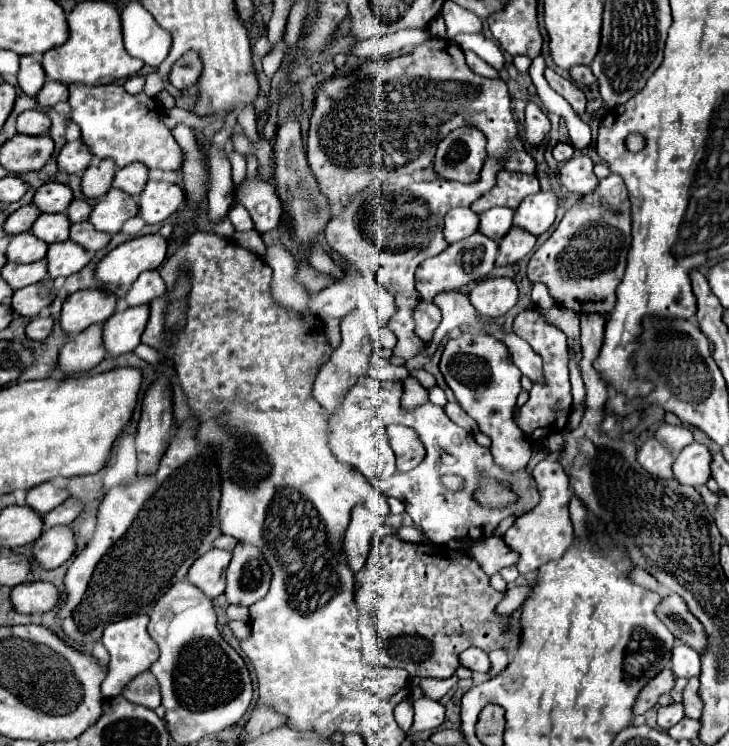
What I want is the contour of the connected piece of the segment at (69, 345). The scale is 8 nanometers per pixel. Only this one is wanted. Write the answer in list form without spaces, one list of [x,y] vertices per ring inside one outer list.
[[[90,326],[84,334],[70,338],[58,354],[58,368],[64,376],[76,376],[92,370],[104,360],[102,326]]]

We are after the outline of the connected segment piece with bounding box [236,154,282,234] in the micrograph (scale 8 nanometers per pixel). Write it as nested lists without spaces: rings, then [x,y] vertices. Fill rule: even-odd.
[[[248,154],[246,162],[248,162],[248,176],[246,182],[240,186],[236,198],[246,206],[256,224],[256,230],[262,234],[276,228],[276,216],[282,216],[282,202],[272,184],[256,182],[256,168],[258,168],[256,156]]]

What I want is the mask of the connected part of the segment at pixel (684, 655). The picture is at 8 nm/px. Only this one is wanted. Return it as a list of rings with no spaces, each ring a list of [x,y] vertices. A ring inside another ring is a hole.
[[[678,642],[674,646],[672,654],[672,672],[676,678],[698,678],[700,676],[700,654],[686,646],[684,642]]]

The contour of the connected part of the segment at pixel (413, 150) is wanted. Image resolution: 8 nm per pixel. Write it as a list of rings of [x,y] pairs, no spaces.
[[[430,38],[424,46],[418,46],[412,54],[408,56],[402,56],[402,58],[390,58],[386,62],[366,62],[362,64],[358,70],[354,70],[352,74],[348,76],[342,76],[342,78],[328,78],[322,86],[318,86],[316,90],[316,106],[314,106],[314,114],[310,118],[310,132],[308,132],[308,162],[310,162],[310,168],[312,172],[316,174],[318,182],[320,182],[320,188],[324,190],[324,196],[330,198],[332,202],[332,208],[334,208],[334,214],[338,214],[342,210],[342,202],[358,192],[362,192],[364,188],[368,188],[376,178],[378,178],[378,170],[384,168],[386,172],[388,170],[398,170],[402,166],[402,174],[410,174],[414,170],[422,170],[426,166],[430,166],[430,162],[434,160],[434,154],[436,154],[436,148],[442,140],[442,126],[444,126],[444,134],[450,134],[452,130],[456,130],[458,126],[476,126],[484,132],[484,136],[488,138],[488,156],[506,156],[506,170],[510,172],[526,172],[526,174],[534,174],[534,160],[532,156],[526,152],[526,148],[520,144],[520,140],[516,138],[518,134],[518,126],[516,126],[516,120],[514,120],[514,114],[512,114],[512,106],[510,106],[510,94],[508,94],[508,88],[506,88],[506,82],[504,80],[492,80],[492,78],[484,78],[484,76],[478,76],[474,74],[468,64],[464,62],[464,54],[460,54],[460,48],[452,42],[452,40],[440,40],[440,38]]]

